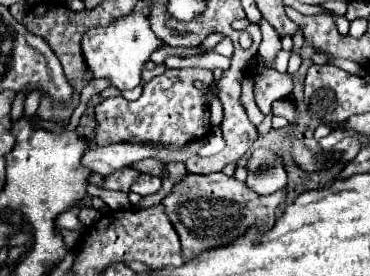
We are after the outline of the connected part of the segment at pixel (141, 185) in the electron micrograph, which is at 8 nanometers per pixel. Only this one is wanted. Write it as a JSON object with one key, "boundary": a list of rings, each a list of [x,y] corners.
{"boundary":[[[140,174],[140,176],[134,180],[134,184],[130,186],[130,190],[132,190],[132,192],[136,192],[136,194],[140,194],[140,196],[148,196],[148,194],[158,192],[158,190],[160,190],[160,186],[162,186],[162,182],[160,182],[160,178],[158,178],[158,176]]]}

